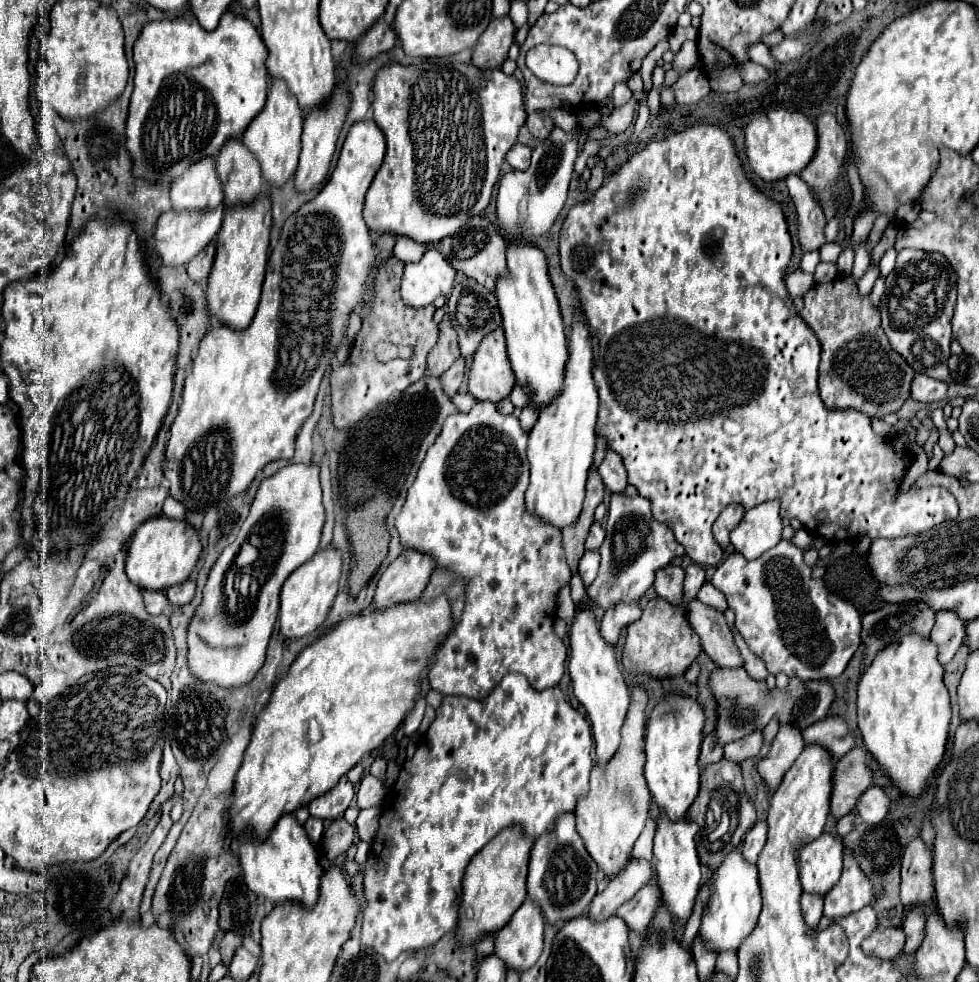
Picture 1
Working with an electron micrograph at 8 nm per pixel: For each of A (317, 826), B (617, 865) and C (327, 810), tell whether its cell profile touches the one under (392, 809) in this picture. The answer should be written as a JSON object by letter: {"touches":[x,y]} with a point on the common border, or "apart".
{"A":"apart","B":{"touches":[588,788]},"C":"apart"}

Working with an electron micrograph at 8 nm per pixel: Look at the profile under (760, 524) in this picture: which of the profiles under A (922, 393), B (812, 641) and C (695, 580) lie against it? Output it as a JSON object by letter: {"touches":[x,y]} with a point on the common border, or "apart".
{"A":"apart","B":{"touches":[760,554]},"C":"apart"}

